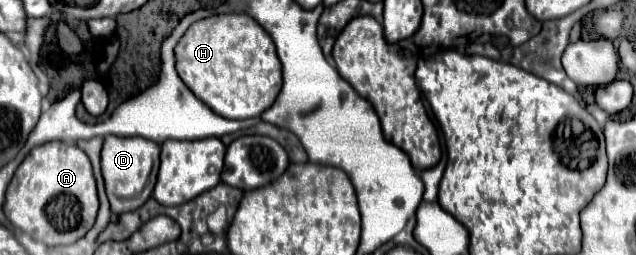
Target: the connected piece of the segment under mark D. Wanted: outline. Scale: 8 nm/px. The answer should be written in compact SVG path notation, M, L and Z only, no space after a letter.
M106 136L104 148L102 148L102 176L106 184L106 194L112 206L114 214L124 214L138 210L152 194L156 180L152 180L154 168L160 160L160 146L152 140L132 136L132 138L120 138L120 136Z

